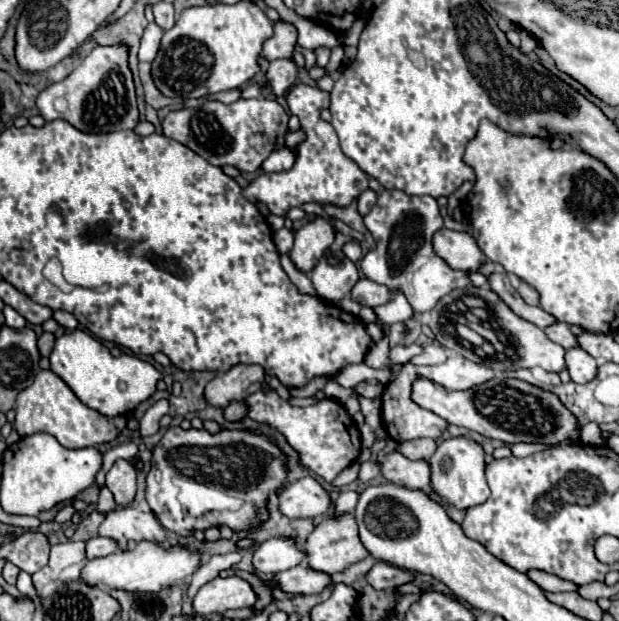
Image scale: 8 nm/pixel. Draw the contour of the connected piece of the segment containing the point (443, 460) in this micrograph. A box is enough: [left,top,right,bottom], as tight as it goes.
[429,437,489,509]

